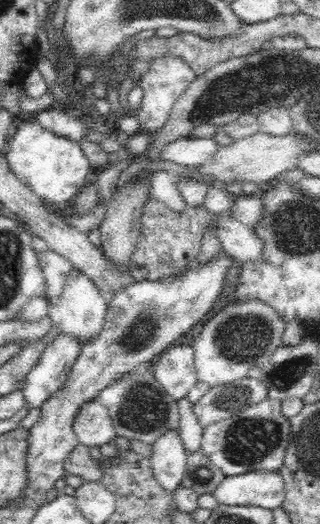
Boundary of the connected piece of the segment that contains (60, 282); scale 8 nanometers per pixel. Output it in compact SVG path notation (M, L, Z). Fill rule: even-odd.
M48 249L38 255L39 266L43 269L45 282L47 282L47 299L59 299L63 295L69 275L75 271L75 268L65 257L55 254L55 251Z

